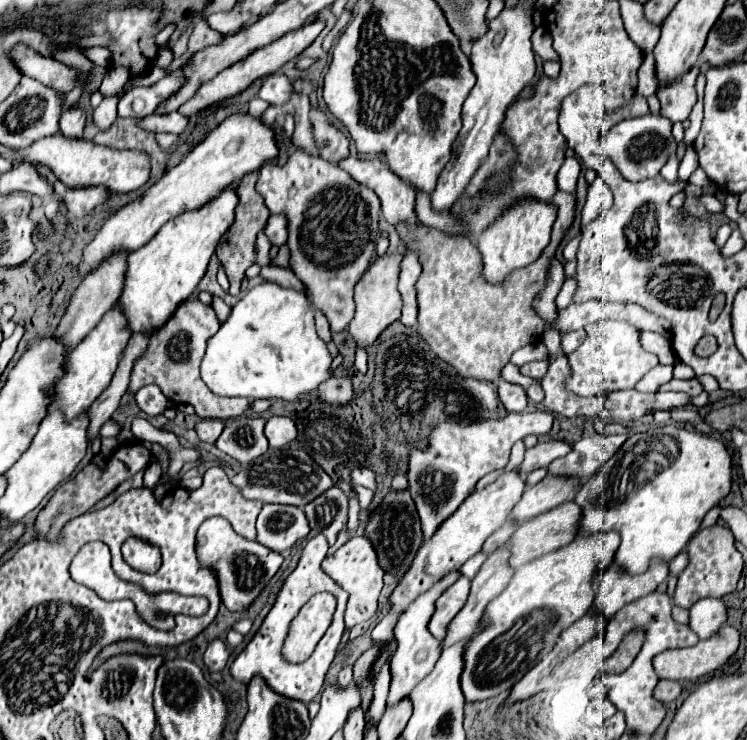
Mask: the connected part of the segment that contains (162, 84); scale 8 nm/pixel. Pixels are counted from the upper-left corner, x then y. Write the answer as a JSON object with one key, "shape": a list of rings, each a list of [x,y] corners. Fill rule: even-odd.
{"shape":[[[174,72],[168,74],[166,78],[162,78],[160,82],[156,82],[154,86],[148,88],[132,88],[130,92],[126,92],[120,102],[118,102],[118,116],[124,118],[144,118],[150,116],[154,112],[154,108],[168,98],[170,94],[174,94],[180,86],[184,84],[182,80],[182,72]]]}

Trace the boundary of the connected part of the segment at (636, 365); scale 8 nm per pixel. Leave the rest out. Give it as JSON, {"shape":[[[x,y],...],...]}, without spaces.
{"shape":[[[600,320],[586,326],[586,340],[570,354],[572,376],[568,390],[580,396],[594,396],[610,390],[634,388],[642,376],[658,364],[658,356],[646,352],[638,342],[638,330],[620,320]]]}

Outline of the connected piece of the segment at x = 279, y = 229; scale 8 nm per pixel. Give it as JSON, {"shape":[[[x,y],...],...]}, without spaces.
{"shape":[[[272,214],[268,218],[266,236],[276,246],[282,246],[288,240],[288,224],[286,224],[286,216],[284,214]]]}

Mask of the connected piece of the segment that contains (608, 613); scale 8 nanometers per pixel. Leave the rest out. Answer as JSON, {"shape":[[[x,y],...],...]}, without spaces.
{"shape":[[[654,560],[652,568],[640,576],[624,576],[616,566],[610,566],[606,568],[598,584],[592,608],[596,610],[598,616],[612,620],[622,606],[654,592],[656,586],[666,580],[666,576],[668,576],[668,564],[660,560]]]}

